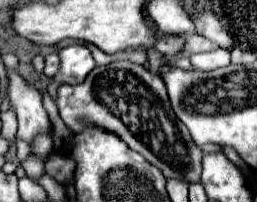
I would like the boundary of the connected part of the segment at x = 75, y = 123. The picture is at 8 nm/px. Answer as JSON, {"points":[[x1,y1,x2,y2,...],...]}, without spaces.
{"points":[[112,62,108,66,96,66,86,76,86,80,82,84,74,84,74,86,62,84,58,88,56,104,58,104,58,110,60,110,64,124,74,134,80,134,86,126,102,128,102,130,112,132,118,138,122,138,130,146,130,150,140,152,148,162,152,162,156,168,160,168,166,178,184,178,188,182,200,180,202,150,194,144,186,126,182,126,182,122,178,122,178,118,176,118,176,114,170,106,164,80,156,74,150,74,150,70,146,70,144,66,138,66,138,64,132,64,132,62]]}

